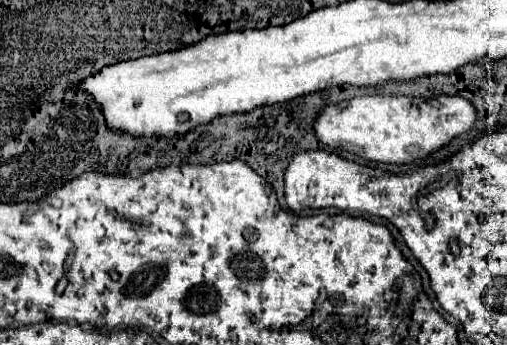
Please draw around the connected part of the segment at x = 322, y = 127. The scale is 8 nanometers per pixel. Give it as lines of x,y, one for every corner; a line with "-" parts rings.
373,94
325,106
325,110
317,114
313,130
317,140
331,148
343,148
373,162
403,164
429,156
455,136
473,128
475,122
475,106
461,96
435,96
423,102
423,98
403,94

